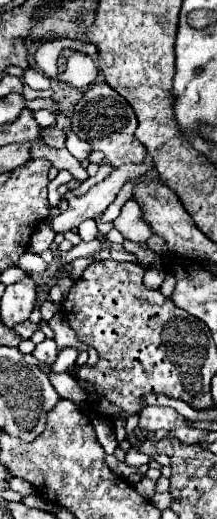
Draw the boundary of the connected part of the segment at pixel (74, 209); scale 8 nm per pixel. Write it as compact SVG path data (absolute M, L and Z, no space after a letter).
M125 164L125 166L115 168L109 178L105 178L101 184L95 184L93 188L89 188L83 196L75 196L73 190L69 190L67 192L69 208L65 212L59 212L57 216L49 216L47 224L51 226L51 230L61 232L61 234L77 228L81 222L103 214L107 210L107 206L115 200L115 196L119 194L119 190L125 182L129 182L137 176L143 176L149 170L151 170L151 166L147 166L147 164Z

